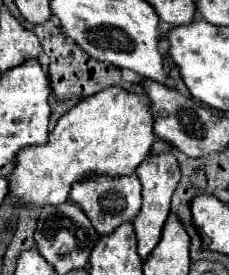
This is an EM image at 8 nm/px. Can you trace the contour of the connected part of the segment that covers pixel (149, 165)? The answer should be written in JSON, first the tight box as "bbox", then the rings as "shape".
{"bbox":[133,153,181,259],"shape":[[[163,153],[163,155],[151,155],[149,159],[145,159],[139,167],[137,167],[137,177],[143,183],[143,205],[139,215],[135,217],[133,225],[135,225],[135,233],[137,233],[137,241],[139,241],[139,255],[143,259],[147,259],[147,255],[155,249],[155,245],[161,239],[161,229],[163,223],[167,221],[169,215],[169,205],[171,205],[171,195],[179,183],[181,171],[177,165],[177,159],[171,153]]]}

